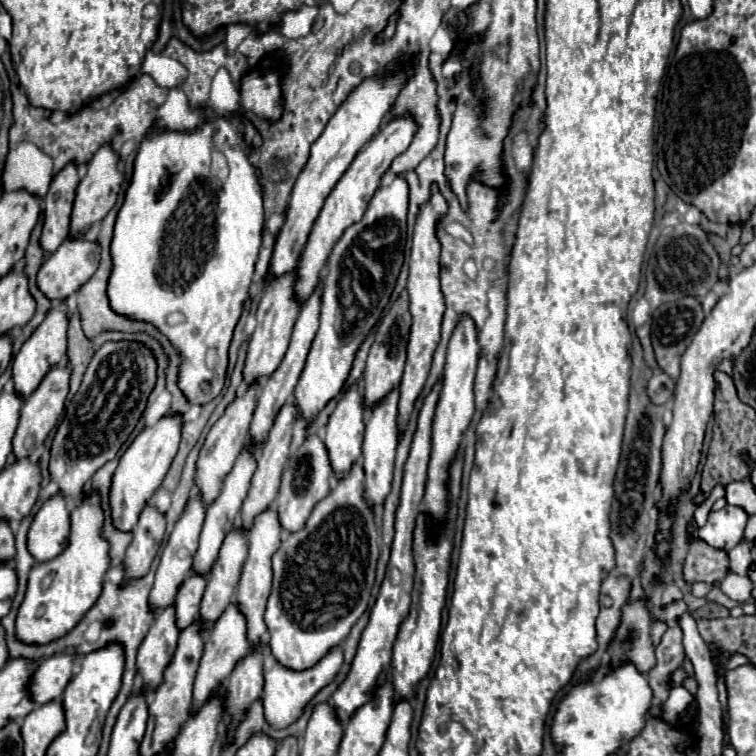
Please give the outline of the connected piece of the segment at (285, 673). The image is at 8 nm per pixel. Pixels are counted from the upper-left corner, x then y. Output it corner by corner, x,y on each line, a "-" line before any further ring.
334,646
312,668
306,668
306,670
300,670
300,672
298,670
290,670
290,668
282,666
280,662
274,662
272,670
268,670
266,676
264,676
264,694
262,694
264,716
266,716
268,724
274,724
274,728
284,728
286,724
290,724
290,720
296,720
302,714
302,708
312,700
314,692
318,692
330,680
334,680
336,672
342,666
342,660
344,660
342,648

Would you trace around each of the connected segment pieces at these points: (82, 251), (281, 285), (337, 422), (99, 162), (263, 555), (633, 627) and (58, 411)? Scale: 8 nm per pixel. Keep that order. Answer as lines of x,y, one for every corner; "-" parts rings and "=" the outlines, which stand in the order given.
86,236
66,238
60,248
50,254
40,272
38,272
38,286
50,300
66,300
72,292
76,292
98,268
100,264
100,244
98,240
88,240
=
298,268
268,280
268,284
264,288
264,296
262,296
262,300
258,304
258,312
256,312
258,326
250,338
246,366
244,366
244,382
254,382
262,376
272,374
278,368
282,356
286,354
292,326
294,326
298,312
300,312
300,300
296,298
296,292
294,292
296,278
298,278
=
358,382
352,384
340,398
336,410
330,416
324,444
330,452
330,464
336,476
342,476
354,460
360,460
364,438
366,404
=
104,144
90,160
88,164
88,172
86,176
82,178
78,190
76,190
76,200
74,200
74,210
72,210
72,216
70,216
70,236
74,236
74,232
88,232
88,228
102,220
110,210
112,206
116,204
116,198
118,198
118,192
122,188
122,182
124,182
124,172
120,168
120,154
112,148
112,144
=
266,508
264,512
260,512
254,518
254,524
250,530
250,550
248,550
248,558
242,568
242,576
240,576
238,592
236,592
236,600
238,600
238,604
242,604
242,612
246,612
246,622
250,628
252,644
254,644
254,640
260,640
262,634
268,630
268,626
264,622
264,612
266,612
266,600
270,596
270,584
272,584
270,560
272,560
274,552
278,550
280,534
282,534
282,524
280,524
278,512
274,508
=
642,600
628,602
622,608
622,622
612,638
612,664
618,660
634,660
640,672
650,672
656,664
650,640
650,614
=
54,366
46,376
44,380
40,382
40,386
32,392
32,396
28,396
22,404
22,410
20,410
20,424
18,424
18,430
16,430
16,436
12,440
14,444
14,456
28,456
32,452
32,448
26,448
26,438
32,436
34,442
44,442
46,436
50,434
50,430
56,426
58,418
62,416
64,412
64,402
66,402
66,396
68,396
68,388
70,388
70,366

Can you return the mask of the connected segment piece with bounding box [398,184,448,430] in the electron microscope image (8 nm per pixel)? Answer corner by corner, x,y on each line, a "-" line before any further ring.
432,184
430,188
430,200
424,204
424,208
420,210
418,218
416,218
416,226
414,226
414,236
412,236
412,256
410,256
410,276
408,276
408,296
410,296
410,312
412,312
412,332
410,332
410,342
408,342
408,360
406,360
406,368
404,368
404,376
400,382
400,404
398,404
398,424
400,430
404,430
412,406
418,398
418,394
422,392
422,386
426,382
426,376
430,372
430,364
432,364
432,354
438,346
440,340
440,322
446,310
446,302
444,302
444,294
440,290
440,250
442,244
436,236
436,228
438,222
446,216
448,212
448,202
446,198
440,194
438,186

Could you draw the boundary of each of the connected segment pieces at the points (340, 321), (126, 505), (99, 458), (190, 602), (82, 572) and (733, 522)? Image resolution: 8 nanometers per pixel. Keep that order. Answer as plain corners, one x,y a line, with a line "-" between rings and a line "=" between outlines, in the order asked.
396,176
392,184
376,190
362,220
352,224
332,248
322,288
320,328
294,392
298,408
302,408
300,414
308,422
316,416
318,410
326,406
330,398
342,390
358,346
380,320
390,300
400,266
404,262
406,212
408,182
402,176
=
170,414
160,418
154,426
144,428
130,448
122,454
120,464
112,476
112,490
110,490
110,508
112,508
112,520
116,528
120,530
132,530
134,524
138,522
138,516
154,490
162,484
176,452
178,444
182,438
182,416
180,414
=
110,340
110,342
104,342
94,352
94,356
88,364
88,370
84,374
82,386
76,392
76,396
72,398
72,402
68,404
66,416
64,416
62,424
58,426
54,442
52,442
50,474
58,482
60,492
64,496
80,498
86,480
90,480
102,464
106,464
108,460
112,460
118,454
120,446
128,440
134,426
138,424
138,420
146,408
146,400
156,386
156,368
158,368
158,362
156,362
152,350
148,346
144,346
142,342
134,342
134,340
132,342
130,340
114,342
114,340
=
190,572
190,576
180,584
178,594
176,594
176,620
178,620
178,628
186,628
190,624
190,620
194,620
194,616
198,616
200,612
200,602
202,602
202,594
206,588
206,578
198,572
=
92,490
84,494
70,516
72,530
68,548
60,556
34,566
30,572
28,592
16,618
16,636
22,642
46,644
64,636
92,608
102,592
102,582
110,568
110,542
102,536
104,510
100,492
=
724,506
718,512
710,512
704,528
698,530
698,538
718,550
730,550
740,544
748,514
738,506

